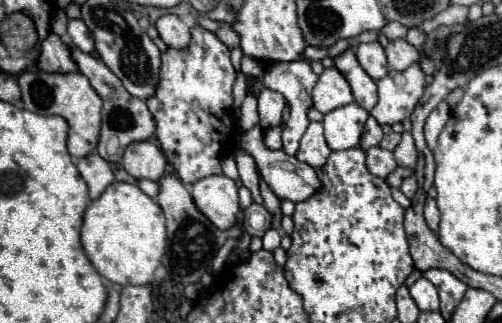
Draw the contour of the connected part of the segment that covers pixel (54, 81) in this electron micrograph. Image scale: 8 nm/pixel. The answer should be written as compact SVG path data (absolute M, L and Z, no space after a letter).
M25 71L19 75L19 87L23 95L23 107L37 115L59 115L67 119L67 149L73 157L85 157L97 147L97 127L101 125L103 101L91 87L83 73L47 73L47 71Z

